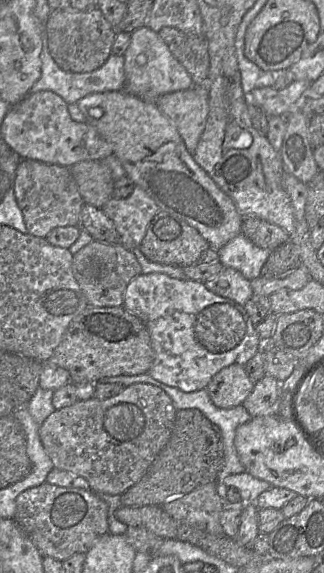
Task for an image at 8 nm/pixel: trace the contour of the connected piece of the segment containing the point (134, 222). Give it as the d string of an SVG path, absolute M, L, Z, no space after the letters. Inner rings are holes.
M135 185L133 192L126 198L112 196L101 209L113 221L121 236L121 244L128 249L139 248L149 223L160 211L155 201L139 185Z

